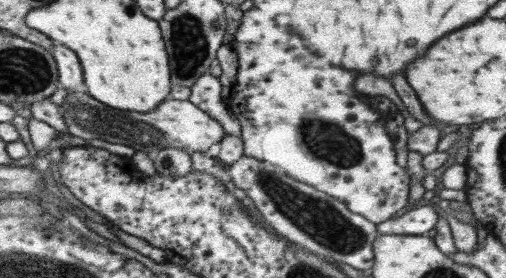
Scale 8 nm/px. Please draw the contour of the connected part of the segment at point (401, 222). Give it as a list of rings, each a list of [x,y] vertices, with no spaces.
[[[421,203],[408,209],[399,217],[375,224],[381,235],[426,235],[437,223],[438,213],[428,203]]]

